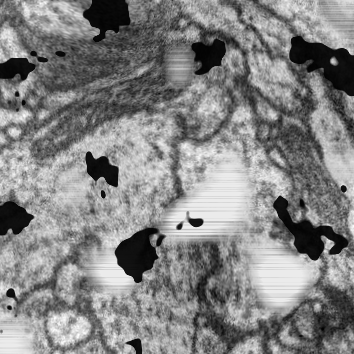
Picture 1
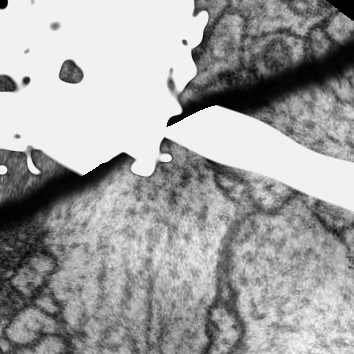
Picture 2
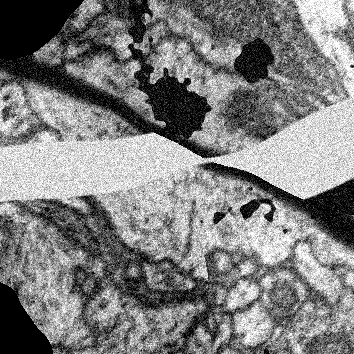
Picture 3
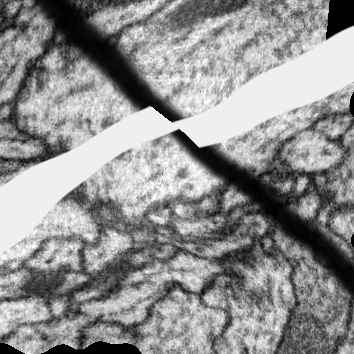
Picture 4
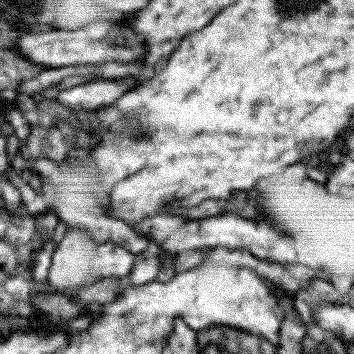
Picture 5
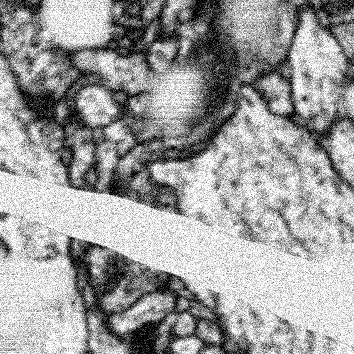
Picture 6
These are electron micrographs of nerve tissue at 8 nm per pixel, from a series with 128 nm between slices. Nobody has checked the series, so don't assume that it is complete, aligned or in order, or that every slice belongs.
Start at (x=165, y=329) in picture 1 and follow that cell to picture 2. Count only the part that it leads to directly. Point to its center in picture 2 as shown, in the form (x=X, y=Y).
(x=311, y=308)

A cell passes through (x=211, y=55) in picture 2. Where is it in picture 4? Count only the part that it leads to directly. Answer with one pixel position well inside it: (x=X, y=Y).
(x=306, y=151)

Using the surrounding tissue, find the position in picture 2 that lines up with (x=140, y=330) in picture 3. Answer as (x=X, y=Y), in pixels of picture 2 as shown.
(x=317, y=137)

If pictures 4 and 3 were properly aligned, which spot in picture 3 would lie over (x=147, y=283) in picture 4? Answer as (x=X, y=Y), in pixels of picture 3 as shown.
(x=49, y=234)

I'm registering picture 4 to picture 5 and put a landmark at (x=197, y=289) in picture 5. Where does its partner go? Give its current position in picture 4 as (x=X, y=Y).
(x=188, y=269)

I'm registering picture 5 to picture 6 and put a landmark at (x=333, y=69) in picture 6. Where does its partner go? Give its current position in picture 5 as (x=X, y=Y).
(x=119, y=24)

